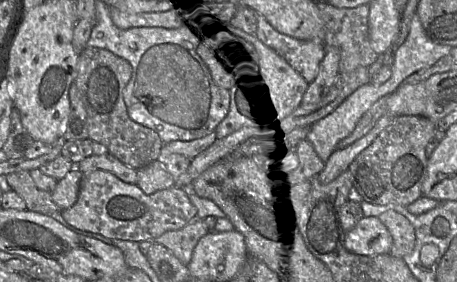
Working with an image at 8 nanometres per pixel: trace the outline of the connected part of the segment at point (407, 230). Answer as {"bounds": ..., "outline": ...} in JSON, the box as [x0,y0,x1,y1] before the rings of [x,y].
{"bounds":[379,209,416,258],"outline":[[[394,209],[381,213],[379,219],[386,226],[392,237],[390,254],[401,258],[410,254],[415,247],[416,233],[409,219]]]}

